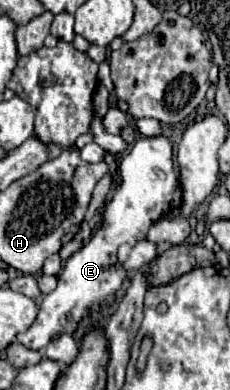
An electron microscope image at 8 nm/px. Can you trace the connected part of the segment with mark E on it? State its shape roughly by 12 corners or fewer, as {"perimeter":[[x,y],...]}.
{"perimeter":[[166,136],[138,138],[98,230],[66,260],[34,324],[42,350],[110,306],[128,278],[118,246],[182,202]]}

